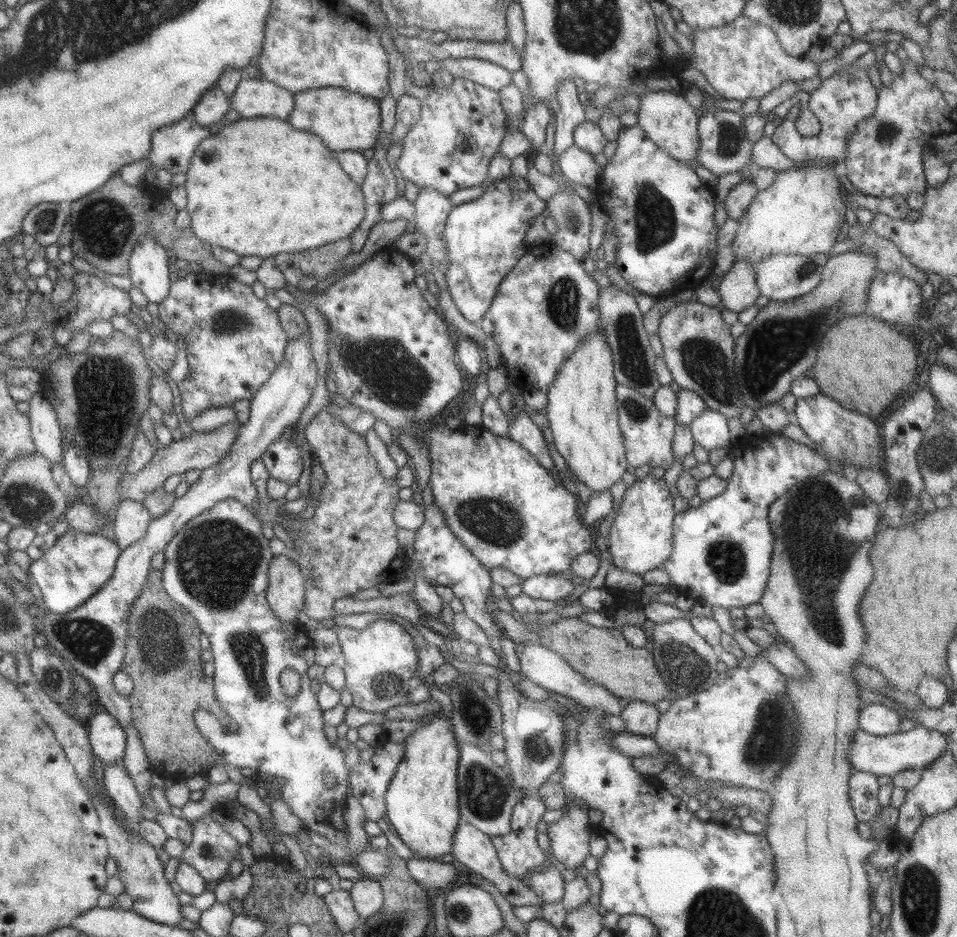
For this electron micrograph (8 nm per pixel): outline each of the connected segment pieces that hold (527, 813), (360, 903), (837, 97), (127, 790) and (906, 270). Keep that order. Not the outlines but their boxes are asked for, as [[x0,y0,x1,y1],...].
[[491,796,546,878],[348,875,383,919],[770,66,876,162],[102,764,143,824],[829,232,927,285]]

